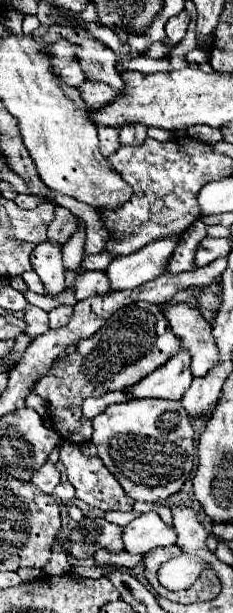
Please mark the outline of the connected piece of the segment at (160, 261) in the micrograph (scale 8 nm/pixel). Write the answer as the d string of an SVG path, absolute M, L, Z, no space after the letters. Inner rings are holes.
M179 235L153 241L129 257L115 257L107 267L111 291L135 289L165 273L167 261L179 243Z

